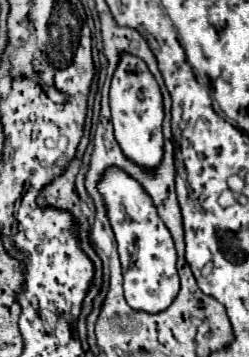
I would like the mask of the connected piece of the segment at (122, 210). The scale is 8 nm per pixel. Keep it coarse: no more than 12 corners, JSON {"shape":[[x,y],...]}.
{"shape":[[124,171],[98,189],[122,255],[124,295],[156,315],[178,297],[176,251]]}

